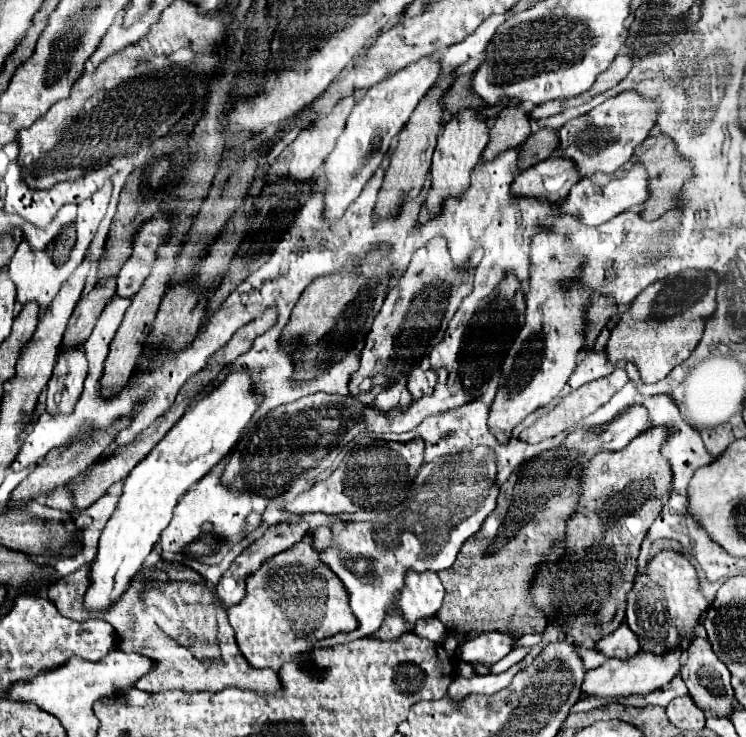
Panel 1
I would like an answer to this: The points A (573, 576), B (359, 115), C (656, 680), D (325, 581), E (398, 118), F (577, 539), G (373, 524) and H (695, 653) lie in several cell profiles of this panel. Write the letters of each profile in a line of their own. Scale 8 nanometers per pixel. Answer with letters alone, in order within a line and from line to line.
A F
B E
C
D
G
H

